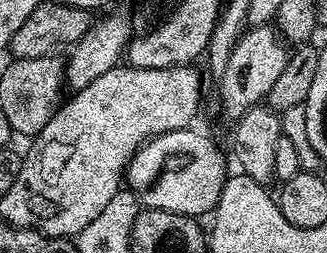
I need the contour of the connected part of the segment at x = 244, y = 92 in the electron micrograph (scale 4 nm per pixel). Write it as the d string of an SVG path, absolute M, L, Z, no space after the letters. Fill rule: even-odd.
M273 25L250 26L248 30L246 30L244 34L242 34L241 37L237 40L237 44L235 44L235 46L231 49L231 57L225 60L223 68L219 73L221 74L221 87L223 90L225 90L225 111L230 115L230 120L236 121L239 116L241 116L244 111L247 110L248 107L260 104L262 100L268 96L269 91L275 85L275 81L279 81L279 73L283 73L283 69L289 63L290 52L288 50L285 51L285 47L287 48L286 40L283 38L281 32L277 30L276 26Z

